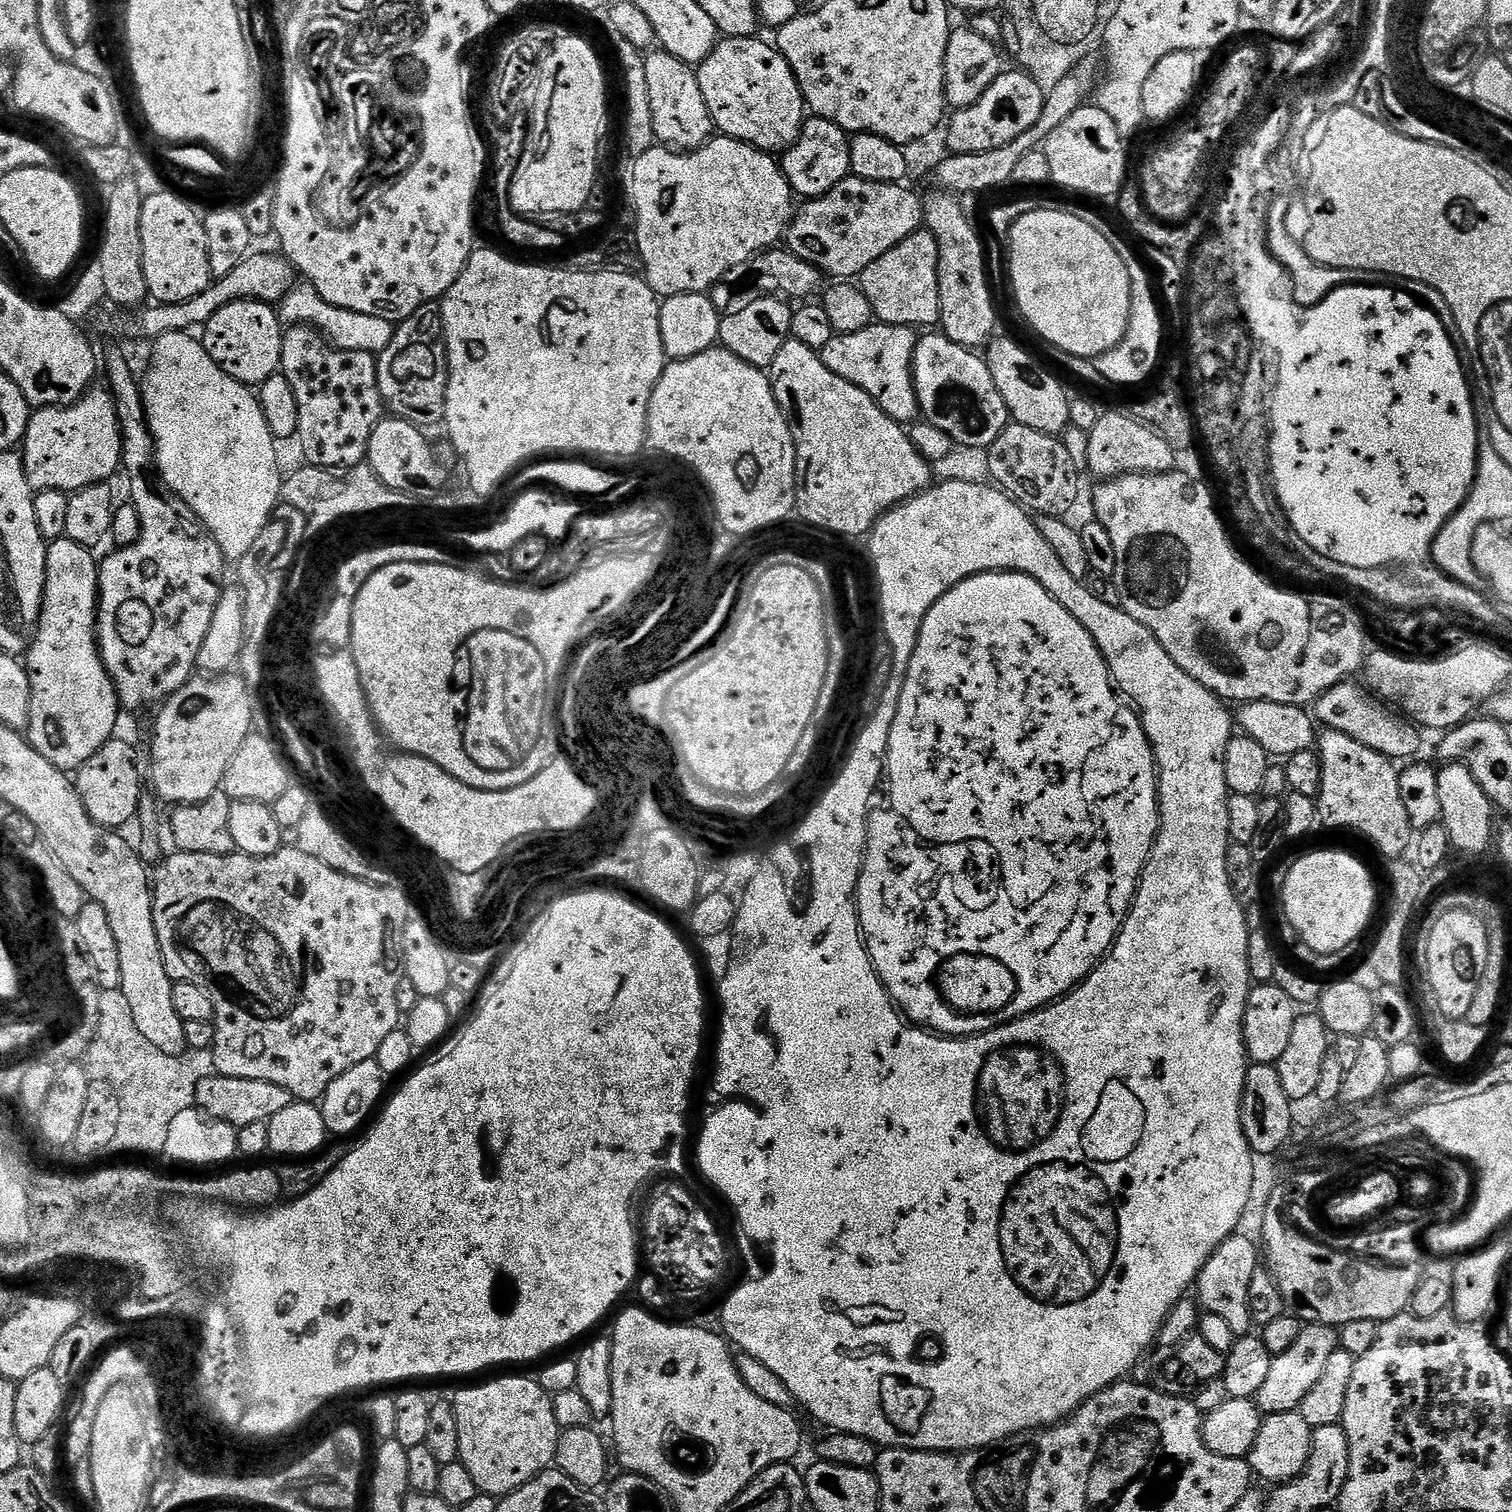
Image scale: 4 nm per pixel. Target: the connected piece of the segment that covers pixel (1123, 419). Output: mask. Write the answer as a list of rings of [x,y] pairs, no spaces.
[[[1105,411],[1097,419],[1097,425],[1088,431],[1090,450],[1088,451],[1087,471],[1093,472],[1096,478],[1111,478],[1113,476],[1126,476],[1129,472],[1170,472],[1177,467],[1177,453],[1173,452],[1170,445],[1165,442],[1157,429],[1144,423],[1143,420],[1136,420],[1127,411],[1108,412]]]

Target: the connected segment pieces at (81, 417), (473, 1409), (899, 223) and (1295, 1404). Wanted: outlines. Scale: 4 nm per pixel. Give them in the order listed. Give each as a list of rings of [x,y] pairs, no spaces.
[[[93,386],[72,404],[63,408],[37,408],[29,415],[28,428],[22,441],[22,455],[26,478],[33,493],[42,490],[58,490],[69,494],[86,486],[111,481],[111,476],[121,471],[124,442],[120,434],[120,423],[116,417],[116,401],[107,387]]]
[[[500,1376],[497,1380],[492,1380],[489,1384],[482,1384],[474,1388],[460,1388],[456,1392],[456,1397],[450,1400],[454,1414],[458,1418],[458,1450],[460,1451],[459,1463],[466,1466],[466,1470],[470,1470],[471,1476],[476,1483],[477,1493],[485,1496],[495,1496],[503,1498],[509,1496],[514,1490],[521,1488],[526,1482],[533,1480],[539,1472],[547,1472],[556,1462],[556,1451],[558,1450],[558,1442],[560,1441],[560,1433],[562,1429],[558,1426],[558,1418],[554,1418],[554,1406],[552,1405],[552,1397],[546,1390],[542,1390],[539,1379],[528,1376]]]
[[[849,174],[834,190],[825,196],[809,199],[799,205],[792,217],[792,223],[786,233],[786,247],[802,262],[810,262],[825,277],[856,278],[870,266],[870,262],[878,262],[886,250],[894,250],[898,242],[910,238],[910,234],[921,231],[924,224],[924,201],[915,196],[903,183],[887,184],[886,182],[870,182]]]
[[[1304,1324],[1294,1341],[1294,1346],[1290,1346],[1286,1354],[1278,1354],[1272,1358],[1270,1374],[1262,1385],[1262,1390],[1258,1390],[1254,1398],[1261,1413],[1273,1416],[1297,1411],[1302,1398],[1306,1398],[1306,1394],[1310,1394],[1312,1387],[1318,1383],[1318,1378],[1322,1378],[1322,1370],[1326,1370],[1330,1354],[1334,1354],[1338,1347],[1340,1337],[1337,1329],[1330,1327],[1329,1324]]]

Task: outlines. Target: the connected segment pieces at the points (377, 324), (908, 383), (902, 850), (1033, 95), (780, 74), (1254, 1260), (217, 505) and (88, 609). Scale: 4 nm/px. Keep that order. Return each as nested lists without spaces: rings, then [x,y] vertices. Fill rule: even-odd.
[[[307,282],[297,283],[285,294],[278,304],[278,315],[281,321],[289,325],[307,324],[326,337],[335,348],[342,350],[358,350],[379,354],[389,346],[394,333],[393,321],[382,318],[370,318],[370,314],[358,314],[354,310],[346,310],[342,306],[334,306],[318,294],[314,285]]]
[[[873,322],[866,326],[866,330],[858,330],[855,334],[837,334],[833,340],[826,342],[819,354],[822,362],[826,362],[838,378],[866,390],[866,394],[870,394],[870,398],[874,398],[876,405],[894,418],[894,422],[908,426],[920,416],[920,403],[912,377],[917,339],[915,328]]]
[[[983,572],[983,573],[982,573],[982,575],[980,575],[980,576],[971,576],[971,578],[969,578],[969,579],[968,579],[968,580],[964,580],[964,581],[963,581],[963,582],[961,582],[961,584],[959,584],[959,585],[958,585],[958,586],[954,586],[954,587],[953,587],[953,588],[951,588],[951,590],[949,590],[949,592],[947,592],[947,594],[946,594],[946,595],[944,595],[944,596],[943,596],[943,597],[942,597],[942,598],[938,598],[938,602],[934,602],[934,606],[933,606],[933,607],[932,607],[932,609],[931,609],[931,610],[930,610],[930,614],[926,614],[926,618],[925,618],[925,619],[924,619],[924,621],[923,621],[923,622],[922,622],[922,630],[921,630],[921,631],[920,631],[920,633],[919,633],[919,634],[918,634],[918,646],[914,646],[914,658],[910,658],[910,666],[909,666],[909,667],[908,667],[908,669],[907,669],[907,670],[906,670],[906,674],[905,674],[905,675],[904,675],[904,676],[903,676],[903,678],[902,678],[902,683],[901,683],[901,685],[900,685],[900,701],[899,701],[899,702],[898,702],[898,714],[897,714],[897,715],[896,715],[896,717],[895,717],[895,718],[894,718],[894,726],[890,726],[890,742],[889,742],[889,743],[888,743],[888,758],[887,758],[887,761],[886,761],[886,788],[887,788],[887,784],[888,784],[888,796],[889,796],[889,798],[890,798],[890,799],[892,799],[892,808],[893,808],[893,810],[894,810],[894,811],[896,811],[896,812],[897,812],[897,814],[898,814],[898,815],[900,815],[900,816],[901,816],[901,818],[902,818],[902,819],[904,819],[904,820],[905,820],[905,822],[906,822],[906,823],[908,823],[908,824],[909,824],[909,826],[910,826],[910,827],[912,827],[912,828],[913,828],[913,830],[914,830],[914,831],[916,831],[916,834],[912,834],[912,833],[910,833],[910,832],[908,832],[908,833],[906,833],[906,834],[904,834],[904,833],[902,833],[902,832],[898,832],[898,833],[896,833],[896,832],[895,832],[895,830],[894,830],[894,829],[892,829],[892,828],[889,828],[889,826],[888,826],[888,820],[887,820],[887,818],[886,818],[886,816],[885,816],[885,814],[884,814],[884,813],[882,813],[882,812],[876,812],[876,810],[874,810],[874,811],[871,811],[871,812],[870,812],[870,813],[869,813],[869,816],[868,816],[868,824],[867,824],[867,846],[866,846],[866,848],[865,848],[865,852],[864,852],[864,860],[863,860],[863,868],[862,868],[862,870],[861,870],[861,871],[860,871],[860,874],[859,874],[859,884],[858,884],[858,886],[857,886],[857,887],[856,887],[856,913],[857,913],[857,914],[859,914],[859,916],[860,916],[860,930],[861,930],[861,933],[862,933],[862,935],[863,935],[863,938],[864,938],[864,945],[866,945],[866,947],[868,947],[868,956],[869,956],[869,958],[871,958],[871,960],[872,960],[872,965],[873,965],[873,966],[874,966],[874,970],[875,970],[875,971],[876,971],[876,973],[877,973],[877,974],[878,974],[878,978],[879,978],[879,979],[880,979],[880,980],[881,980],[881,982],[882,982],[882,983],[884,983],[884,989],[885,989],[885,990],[887,990],[887,991],[888,991],[888,995],[889,995],[889,996],[891,996],[891,997],[892,997],[892,1002],[893,1002],[893,1004],[895,1004],[895,1005],[896,1005],[896,1007],[897,1007],[897,1009],[899,1009],[899,1011],[900,1011],[900,1012],[901,1012],[901,1013],[903,1013],[903,1015],[904,1015],[904,1016],[905,1016],[905,1017],[907,1017],[907,1019],[908,1019],[908,1020],[909,1020],[909,1021],[911,1021],[911,1023],[913,1023],[913,1024],[915,1024],[915,1025],[917,1025],[917,1026],[919,1026],[919,1027],[922,1027],[922,1028],[927,1028],[927,1029],[928,1029],[928,1031],[930,1031],[930,1032],[934,1032],[934,1033],[937,1033],[937,1034],[939,1034],[939,1035],[941,1035],[941,1036],[976,1036],[976,1035],[978,1035],[978,1034],[979,1034],[979,1032],[989,1032],[989,1031],[990,1031],[990,1030],[994,1030],[994,1029],[995,1029],[995,1027],[994,1027],[994,1022],[996,1022],[996,1020],[998,1020],[998,1018],[994,1018],[994,1020],[978,1020],[978,1018],[976,1018],[976,1020],[974,1020],[974,1018],[956,1018],[956,1016],[954,1016],[954,1014],[952,1014],[952,1012],[950,1012],[950,1010],[948,1010],[948,1008],[946,1008],[946,1006],[944,1006],[944,1004],[942,1004],[942,1002],[940,1002],[940,1000],[938,1000],[938,996],[936,996],[936,992],[934,992],[934,988],[932,988],[932,984],[918,984],[918,982],[928,982],[928,978],[930,978],[930,976],[932,976],[932,974],[934,974],[934,970],[936,970],[936,966],[938,966],[938,964],[940,964],[940,960],[944,960],[944,958],[948,958],[948,956],[950,956],[950,954],[956,954],[956,952],[982,952],[982,954],[990,954],[990,956],[994,956],[994,958],[1000,958],[1000,960],[1004,960],[1004,962],[1006,962],[1006,964],[1008,964],[1008,966],[1010,966],[1010,968],[1014,968],[1014,972],[1016,972],[1016,974],[1018,974],[1018,976],[1020,976],[1020,978],[1022,978],[1022,980],[1020,980],[1020,996],[1018,996],[1018,1000],[1016,1000],[1016,1002],[1014,1002],[1014,1004],[1012,1004],[1012,1006],[1010,1006],[1010,1008],[1008,1008],[1008,1010],[1006,1010],[1006,1012],[1004,1012],[1004,1014],[1002,1014],[1002,1018],[1004,1018],[1004,1023],[1002,1023],[1002,1022],[996,1022],[996,1028],[997,1028],[997,1027],[998,1027],[998,1026],[1002,1026],[1002,1025],[1003,1025],[1003,1024],[1008,1024],[1008,1023],[1009,1023],[1009,1022],[1010,1022],[1010,1021],[1011,1021],[1011,1020],[1017,1020],[1017,1019],[1018,1019],[1018,1018],[1022,1018],[1022,1017],[1023,1017],[1023,1016],[1025,1016],[1025,1015],[1026,1015],[1026,1014],[1030,1014],[1030,1013],[1031,1013],[1031,1012],[1036,1012],[1036,1011],[1037,1011],[1037,1010],[1039,1010],[1039,1008],[1045,1008],[1045,1006],[1047,1006],[1047,1005],[1048,1005],[1048,1004],[1053,1004],[1053,1002],[1055,1002],[1055,1000],[1058,1000],[1058,999],[1060,999],[1060,997],[1061,997],[1061,996],[1066,996],[1066,995],[1068,995],[1068,993],[1069,993],[1069,992],[1071,992],[1071,991],[1072,991],[1072,989],[1073,989],[1073,988],[1075,988],[1075,987],[1076,987],[1076,985],[1077,985],[1077,984],[1080,984],[1080,983],[1081,983],[1081,982],[1083,982],[1083,980],[1085,980],[1085,978],[1087,978],[1087,977],[1088,977],[1088,975],[1090,975],[1090,973],[1092,973],[1092,969],[1093,969],[1093,968],[1095,968],[1095,967],[1096,967],[1096,965],[1097,965],[1097,964],[1099,964],[1099,963],[1100,963],[1100,961],[1101,961],[1101,960],[1103,960],[1103,959],[1104,959],[1104,957],[1105,957],[1105,956],[1107,956],[1107,954],[1108,954],[1108,950],[1109,950],[1109,948],[1111,948],[1111,947],[1112,947],[1112,943],[1113,943],[1113,942],[1115,942],[1115,941],[1116,941],[1116,936],[1117,936],[1117,934],[1118,934],[1118,933],[1120,933],[1120,927],[1122,927],[1122,926],[1123,926],[1123,925],[1124,925],[1124,920],[1125,920],[1125,918],[1126,918],[1126,917],[1127,917],[1127,916],[1128,916],[1128,911],[1129,911],[1129,910],[1130,910],[1130,909],[1132,909],[1132,899],[1134,899],[1134,898],[1135,898],[1135,896],[1136,896],[1136,888],[1137,888],[1137,886],[1138,886],[1138,885],[1140,885],[1140,875],[1141,875],[1141,874],[1143,874],[1143,872],[1144,872],[1144,868],[1145,868],[1145,866],[1147,866],[1147,864],[1148,864],[1148,856],[1149,856],[1149,854],[1151,854],[1151,853],[1152,853],[1152,847],[1153,847],[1153,846],[1154,846],[1154,842],[1155,842],[1155,841],[1156,841],[1156,835],[1157,835],[1157,834],[1158,834],[1158,830],[1159,830],[1159,829],[1160,829],[1160,798],[1159,798],[1159,795],[1158,795],[1158,765],[1157,765],[1157,763],[1156,763],[1156,758],[1155,758],[1155,756],[1153,756],[1153,754],[1152,754],[1152,744],[1151,744],[1151,742],[1149,742],[1149,740],[1148,740],[1148,735],[1147,735],[1147,734],[1146,734],[1146,733],[1144,733],[1144,726],[1143,726],[1143,724],[1142,724],[1142,725],[1131,725],[1131,724],[1128,724],[1128,728],[1127,728],[1127,730],[1126,730],[1126,732],[1125,732],[1125,733],[1123,733],[1123,734],[1122,734],[1122,735],[1119,735],[1119,736],[1118,736],[1118,734],[1076,734],[1076,710],[1072,710],[1072,706],[1068,706],[1068,704],[1066,704],[1066,702],[1064,702],[1064,694],[1062,694],[1062,688],[1064,688],[1064,690],[1068,690],[1068,682],[1070,682],[1070,678],[1072,678],[1072,676],[1078,676],[1078,672],[1080,672],[1080,670],[1082,670],[1082,668],[1086,668],[1086,670],[1084,670],[1084,672],[1088,672],[1088,666],[1090,666],[1090,662],[1092,662],[1092,660],[1098,660],[1098,658],[1096,658],[1096,656],[1097,656],[1097,654],[1099,654],[1099,653],[1100,653],[1100,651],[1099,651],[1099,650],[1098,650],[1098,646],[1097,646],[1097,645],[1096,645],[1096,643],[1095,643],[1095,642],[1094,642],[1094,638],[1090,638],[1090,634],[1086,634],[1086,629],[1084,629],[1084,628],[1083,628],[1083,626],[1081,626],[1081,625],[1079,625],[1079,624],[1076,624],[1076,621],[1074,621],[1074,620],[1072,620],[1072,617],[1070,617],[1070,616],[1068,616],[1068,613],[1066,613],[1066,612],[1064,612],[1064,611],[1061,611],[1061,608],[1060,608],[1060,607],[1058,607],[1058,602],[1054,602],[1054,598],[1050,598],[1050,594],[1046,594],[1046,590],[1045,590],[1045,589],[1044,589],[1044,588],[1043,588],[1043,587],[1042,587],[1042,585],[1040,585],[1040,583],[1038,583],[1038,581],[1036,581],[1036,580],[1035,580],[1035,579],[1034,579],[1034,578],[1030,578],[1030,577],[1029,577],[1029,576],[1023,576],[1023,574],[1021,574],[1021,573],[1020,573],[1020,572]]]
[[[1001,71],[1000,76],[994,78],[990,90],[986,90],[986,94],[978,98],[978,102],[965,108],[955,109],[951,113],[946,124],[949,153],[978,154],[998,150],[998,146],[1006,146],[1006,142],[1014,142],[1018,134],[1026,134],[1026,130],[1030,130],[1030,126],[1038,122],[1038,118],[1042,115],[1046,93],[1027,72],[1015,71]]]
[[[729,36],[716,43],[712,52],[696,68],[698,86],[702,86],[702,98],[706,98],[706,110],[710,110],[715,131],[721,136],[741,140],[752,148],[769,154],[783,154],[794,142],[798,142],[804,129],[806,105],[804,95],[794,78],[794,70],[786,58],[771,43],[756,36],[734,38]]]
[[[1234,1234],[1206,1262],[1204,1269],[1194,1285],[1194,1296],[1201,1309],[1210,1314],[1218,1314],[1230,1325],[1230,1330],[1237,1334],[1248,1334],[1254,1325],[1250,1314],[1250,1282],[1254,1274],[1261,1267],[1262,1256],[1258,1251],[1258,1244],[1248,1236]],[[1196,1292],[1196,1293],[1195,1293]]]
[[[188,332],[162,334],[153,347],[156,349],[152,352],[152,365],[142,376],[144,409],[156,447],[156,469],[164,485],[194,510],[205,530],[216,539],[225,561],[239,562],[246,550],[254,546],[280,503],[278,441],[268,431],[266,414],[260,412],[260,402],[253,389],[226,376],[203,343],[192,336],[195,335]]]
[[[67,538],[51,541],[46,554],[44,604],[40,623],[26,648],[26,667],[30,678],[30,714],[26,735],[28,741],[54,766],[75,770],[83,766],[108,740],[113,739],[116,719],[122,715],[120,700],[110,674],[104,668],[96,646],[96,606],[100,603],[100,569],[89,549]]]

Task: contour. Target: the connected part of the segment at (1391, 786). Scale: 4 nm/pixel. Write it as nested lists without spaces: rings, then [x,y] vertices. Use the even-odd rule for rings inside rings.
[[[1324,728],[1318,736],[1318,755],[1322,766],[1322,782],[1320,793],[1314,797],[1316,815],[1319,823],[1328,828],[1353,828],[1361,832],[1385,858],[1400,858],[1414,840],[1414,830],[1410,826],[1410,814],[1406,814],[1406,806],[1402,803],[1400,789],[1400,772],[1397,765],[1387,756],[1378,754],[1378,750],[1370,750],[1370,746],[1362,746],[1354,738],[1342,734],[1333,728]]]

